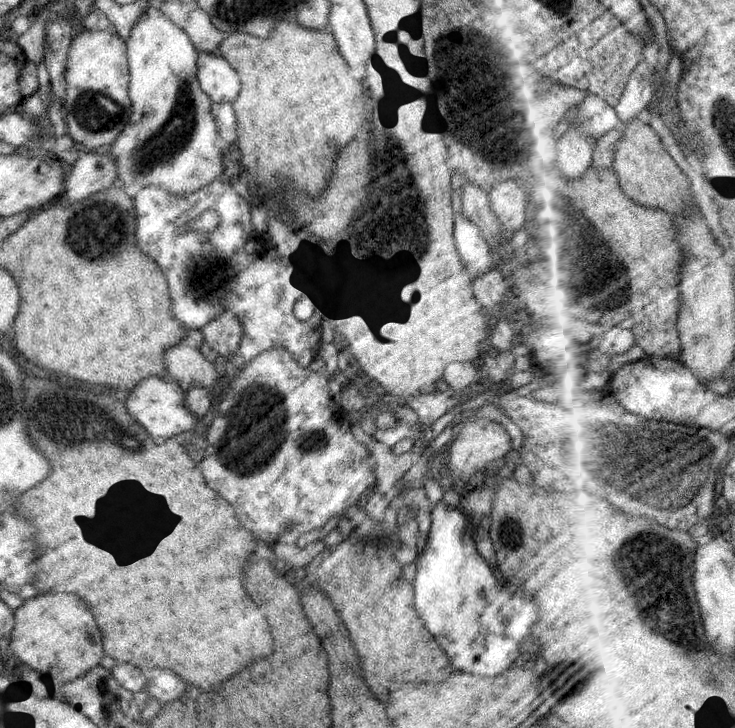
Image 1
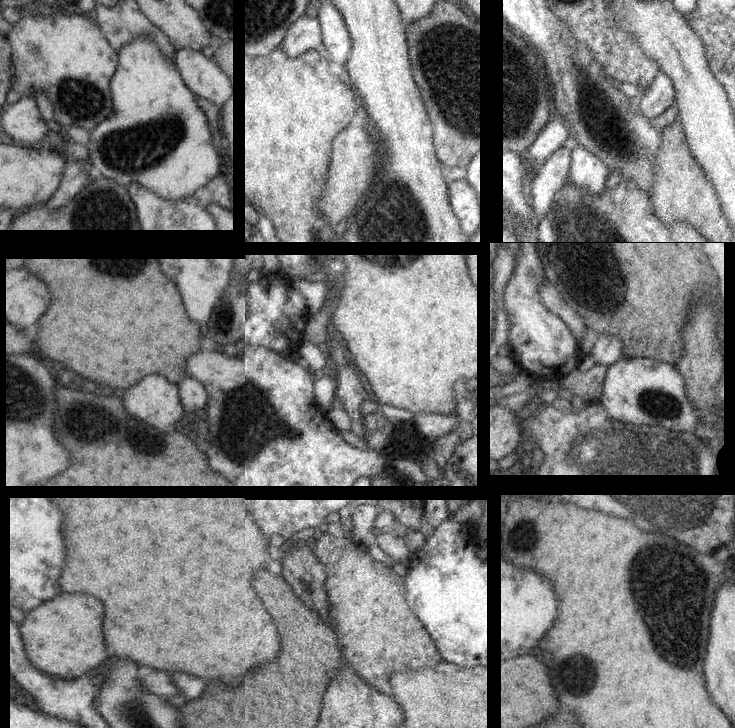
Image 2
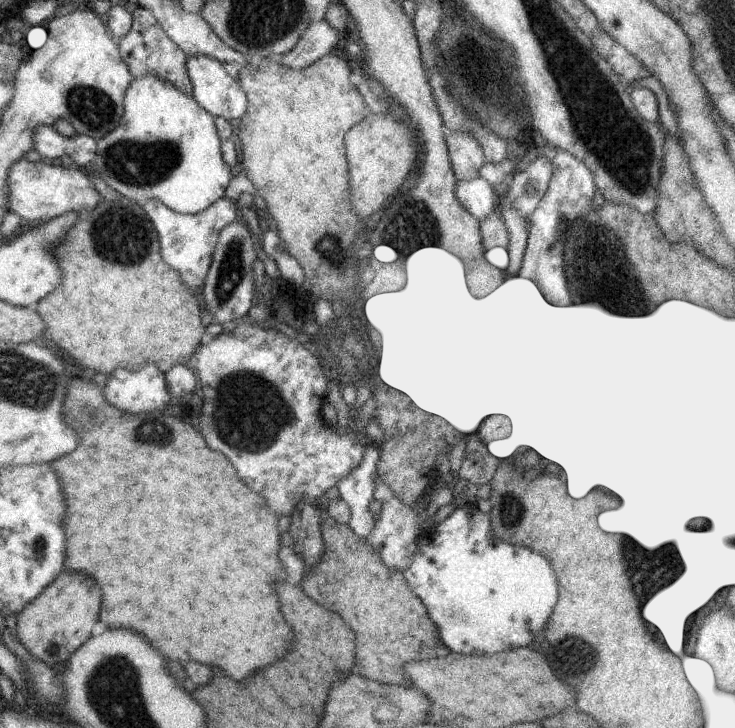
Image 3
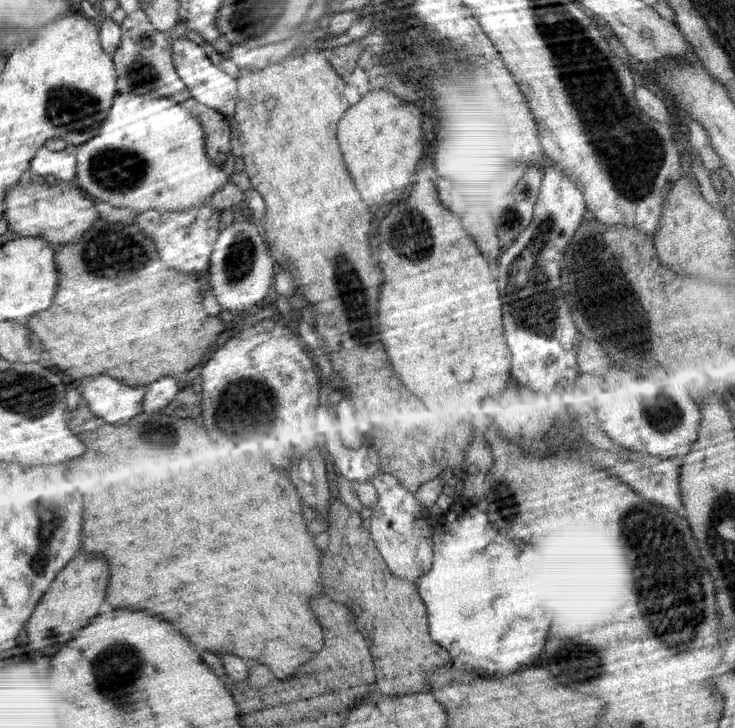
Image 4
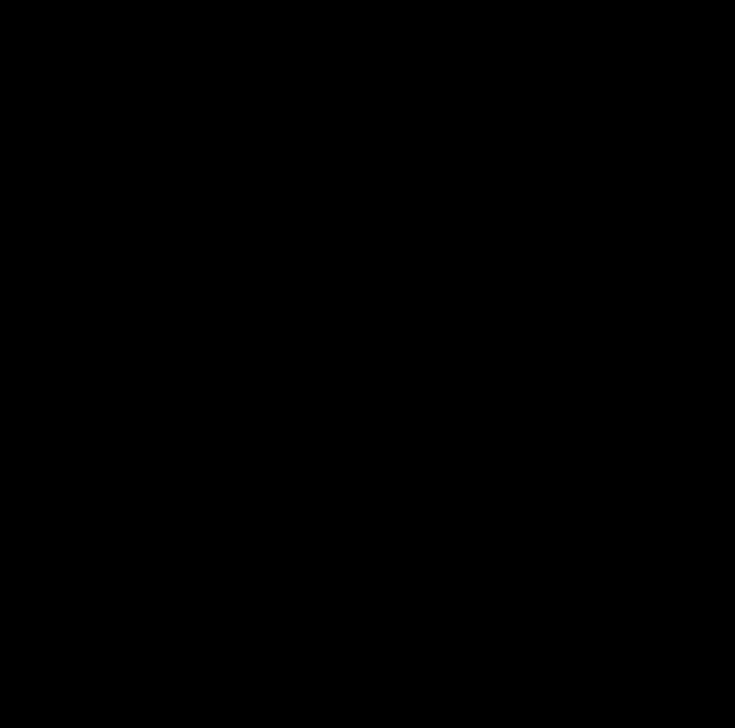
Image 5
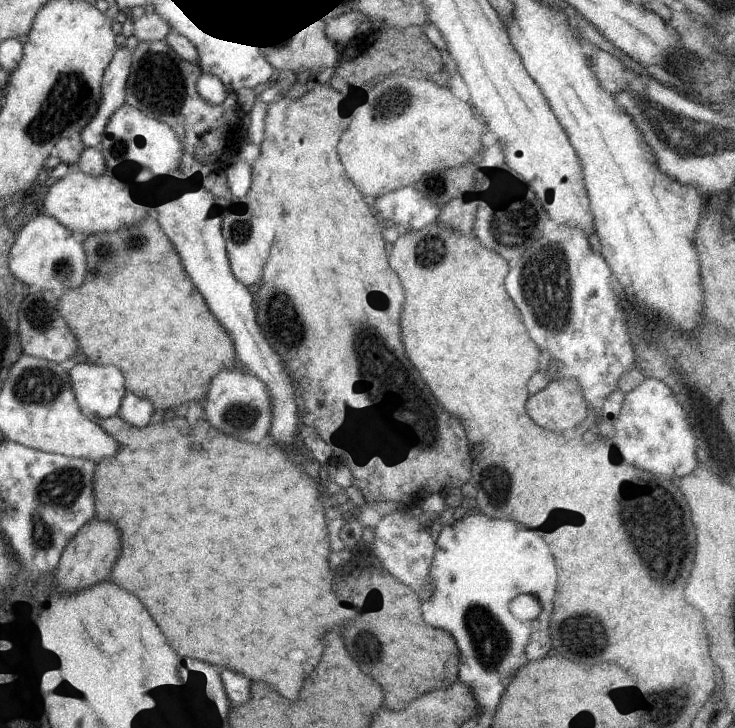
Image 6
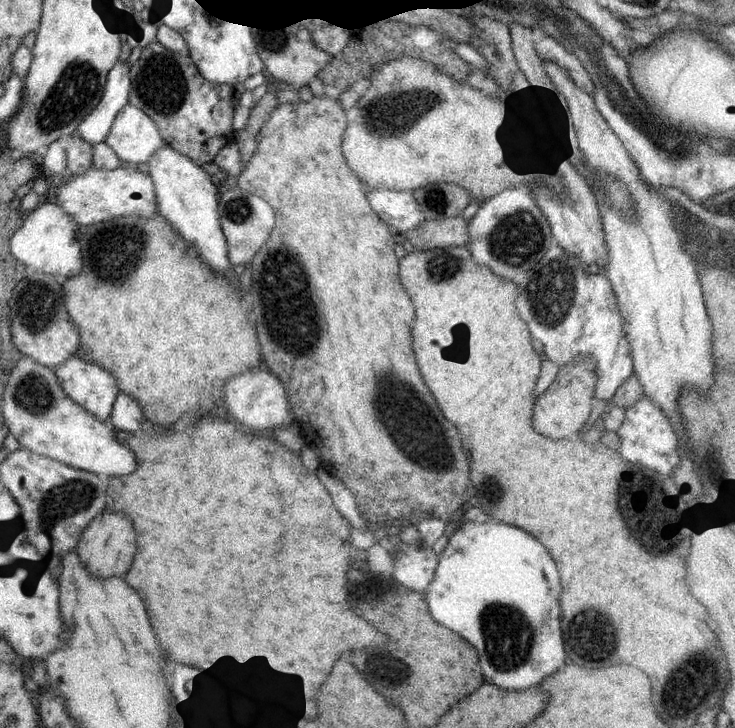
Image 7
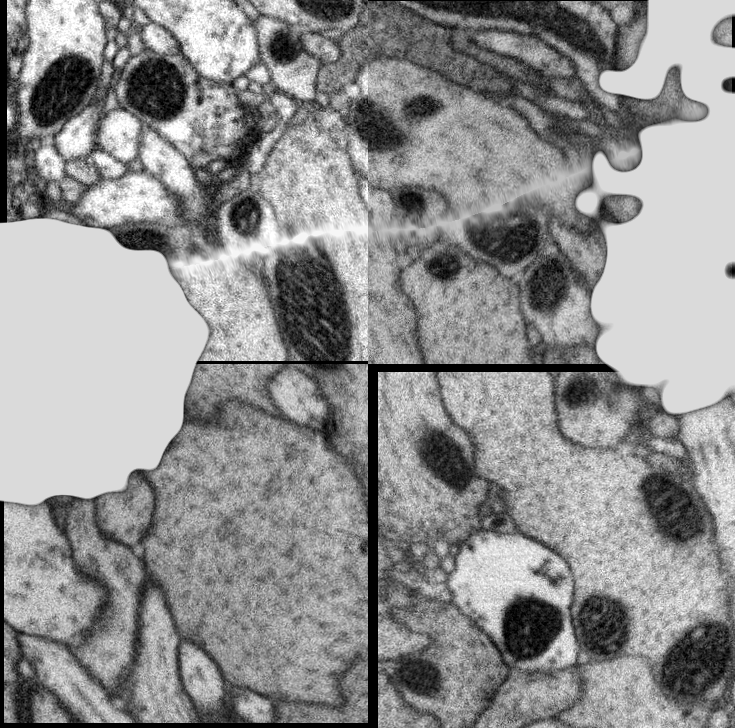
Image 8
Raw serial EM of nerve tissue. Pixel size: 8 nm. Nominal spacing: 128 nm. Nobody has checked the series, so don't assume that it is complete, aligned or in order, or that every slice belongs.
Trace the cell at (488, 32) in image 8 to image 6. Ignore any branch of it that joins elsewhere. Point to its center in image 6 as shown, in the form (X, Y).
(612, 75)

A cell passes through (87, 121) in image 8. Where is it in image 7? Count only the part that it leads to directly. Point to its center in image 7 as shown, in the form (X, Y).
(96, 127)

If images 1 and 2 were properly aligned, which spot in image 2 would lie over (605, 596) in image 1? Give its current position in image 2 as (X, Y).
(616, 619)

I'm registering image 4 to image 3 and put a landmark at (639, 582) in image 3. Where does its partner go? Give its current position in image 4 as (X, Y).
(641, 594)

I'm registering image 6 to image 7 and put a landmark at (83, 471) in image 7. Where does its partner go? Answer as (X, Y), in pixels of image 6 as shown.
(77, 460)

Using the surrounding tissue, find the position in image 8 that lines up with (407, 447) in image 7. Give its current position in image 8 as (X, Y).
(417, 454)

